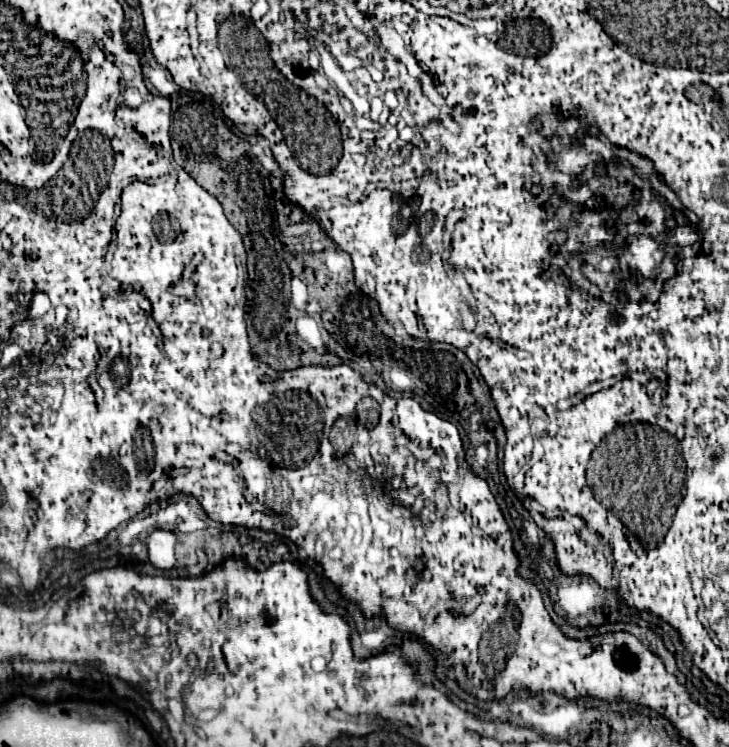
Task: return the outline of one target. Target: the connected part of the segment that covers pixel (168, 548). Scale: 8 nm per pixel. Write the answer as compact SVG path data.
M153 531L149 535L149 561L153 567L169 571L175 567L175 549L177 537L171 531Z

